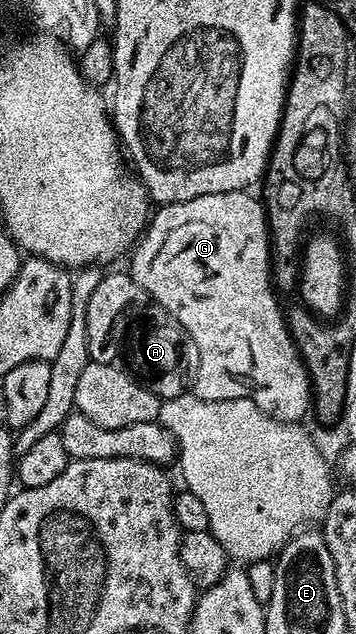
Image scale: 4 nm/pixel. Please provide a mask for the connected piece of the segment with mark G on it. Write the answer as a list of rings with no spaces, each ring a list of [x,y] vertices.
[[[249,191],[216,192],[214,194],[200,194],[196,198],[188,198],[184,202],[163,204],[149,217],[148,223],[132,249],[129,257],[128,271],[134,277],[147,297],[163,312],[168,313],[178,323],[179,329],[196,342],[196,350],[200,354],[198,372],[192,378],[193,395],[202,400],[251,400],[260,411],[271,416],[273,420],[298,422],[302,415],[309,413],[312,408],[310,395],[310,377],[306,375],[306,366],[298,354],[298,347],[290,337],[290,329],[286,327],[283,309],[278,309],[278,300],[274,297],[275,285],[272,283],[272,241],[268,235],[266,210],[263,201],[257,195],[249,196]]]

